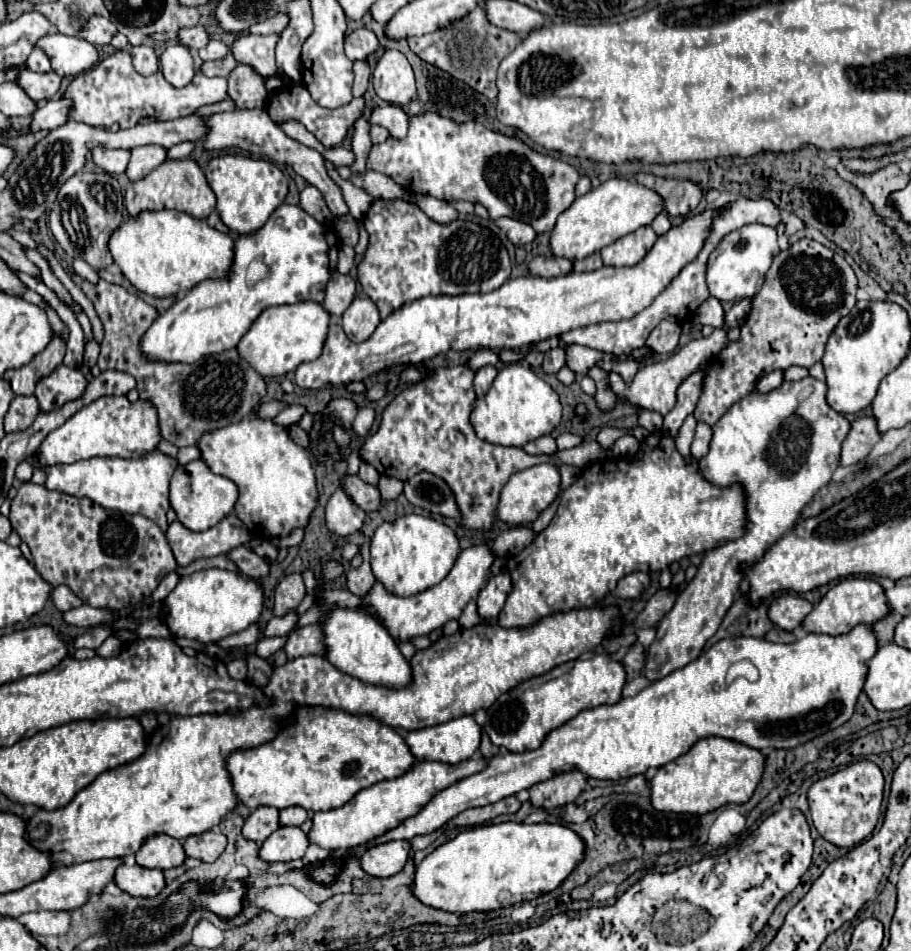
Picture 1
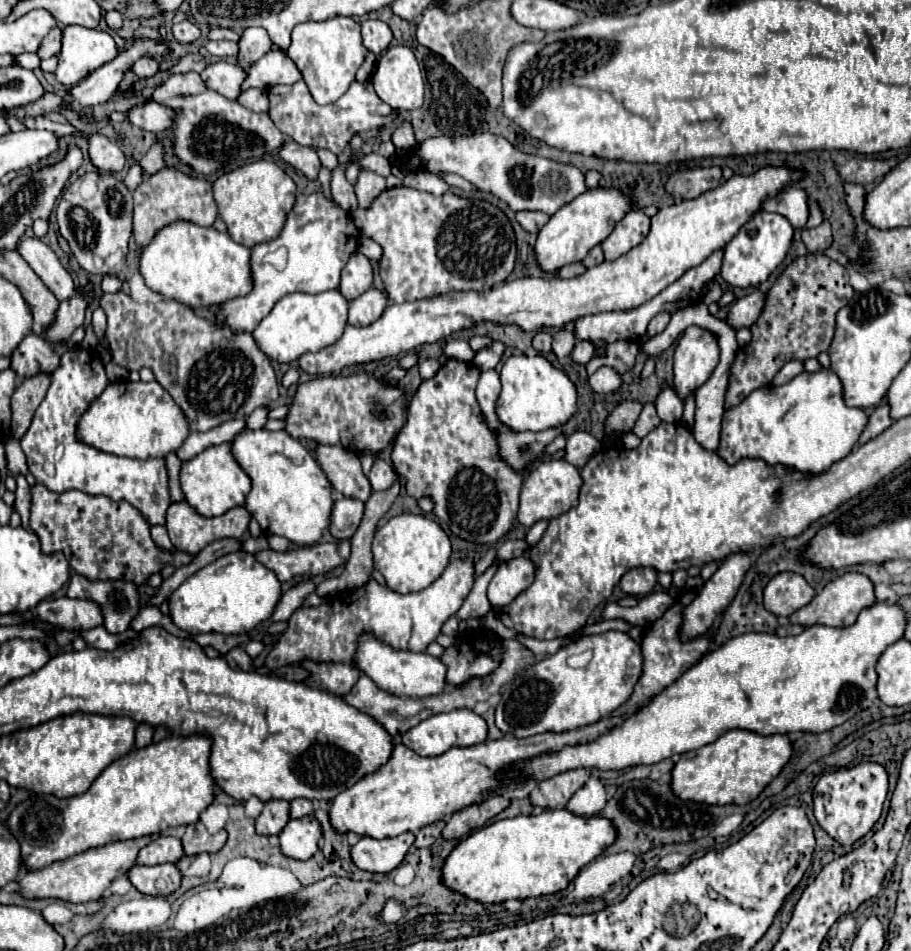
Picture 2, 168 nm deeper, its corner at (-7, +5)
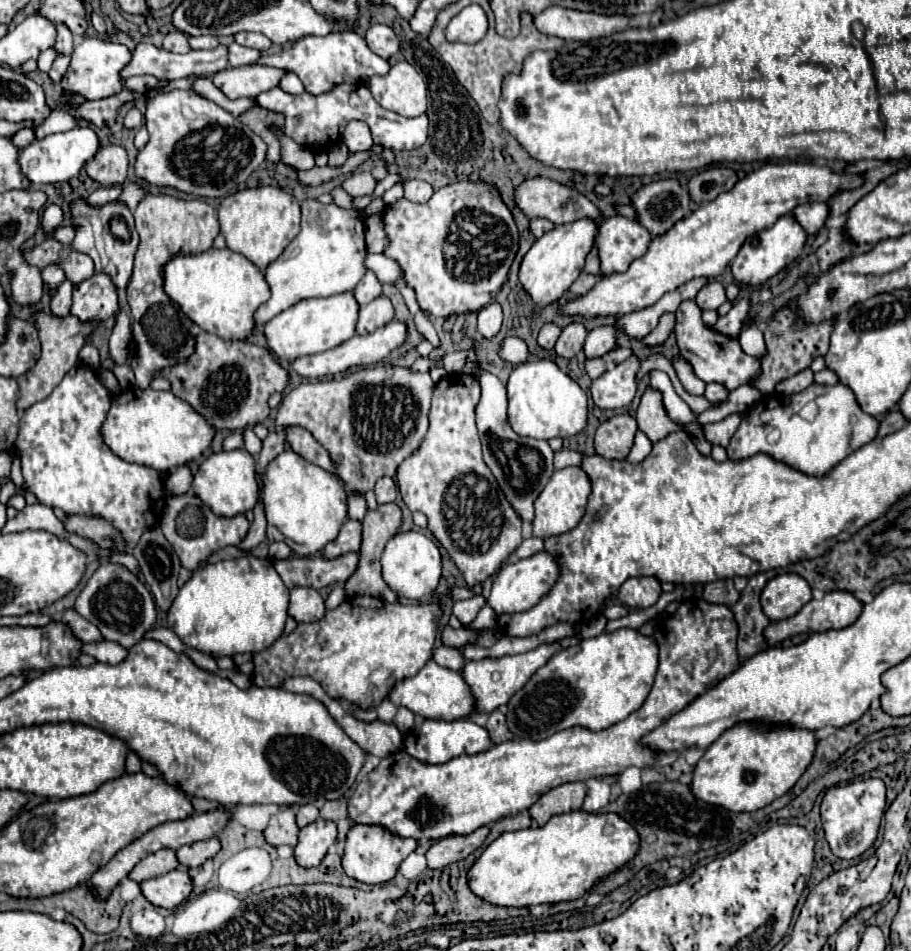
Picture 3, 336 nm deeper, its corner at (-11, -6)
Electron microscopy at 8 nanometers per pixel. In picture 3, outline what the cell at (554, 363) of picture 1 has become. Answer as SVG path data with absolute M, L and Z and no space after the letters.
M570 323L562 329L558 341L556 341L556 353L566 357L566 359L572 359L576 355L580 355L582 347L584 347L584 341L586 341L586 327L582 323Z

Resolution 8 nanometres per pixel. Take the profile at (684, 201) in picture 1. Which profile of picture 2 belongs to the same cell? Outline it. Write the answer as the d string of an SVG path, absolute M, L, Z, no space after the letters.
M716 166L710 168L692 168L692 170L682 170L672 174L666 180L666 192L672 198L682 198L682 200L694 200L702 196L704 192L716 188L720 184L722 170Z

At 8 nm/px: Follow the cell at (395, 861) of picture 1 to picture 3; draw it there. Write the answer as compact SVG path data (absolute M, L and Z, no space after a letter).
M356 823L356 825L350 827L350 831L346 835L346 841L344 841L342 867L344 867L344 873L348 877L354 877L354 879L358 879L362 883L376 885L376 883L390 881L396 875L398 865L414 849L416 849L416 841L414 839L398 837L398 835L394 835L392 831L388 831L382 825L362 825L362 823Z

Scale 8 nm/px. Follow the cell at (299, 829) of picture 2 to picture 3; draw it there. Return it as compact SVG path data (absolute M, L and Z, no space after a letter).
M318 819L304 829L300 829L298 845L294 849L294 855L298 859L298 865L302 867L318 867L318 863L324 859L328 847L336 841L336 825L326 819Z

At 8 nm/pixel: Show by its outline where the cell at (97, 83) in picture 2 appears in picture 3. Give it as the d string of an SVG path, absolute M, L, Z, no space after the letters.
M138 43L138 47L132 51L132 61L122 71L122 79L130 75L154 75L158 79L182 79L182 77L192 77L192 75L214 75L216 71L222 71L228 67L228 47L218 45L216 49L208 51L188 51L184 55L176 55L170 51L164 51L162 47L154 47L150 43Z

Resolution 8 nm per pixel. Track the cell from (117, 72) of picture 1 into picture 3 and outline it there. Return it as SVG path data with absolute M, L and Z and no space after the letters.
M244 65L244 67L226 67L214 75L214 85L228 97L254 99L262 91L278 87L284 77L284 69L268 67L268 65Z

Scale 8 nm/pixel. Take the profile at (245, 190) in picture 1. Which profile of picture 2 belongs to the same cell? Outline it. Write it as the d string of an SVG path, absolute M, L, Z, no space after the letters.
M254 160L238 166L232 172L224 172L214 182L214 198L218 204L220 218L228 226L228 234L238 244L252 248L254 244L274 240L282 230L286 214L294 206L296 184L292 178L270 160Z

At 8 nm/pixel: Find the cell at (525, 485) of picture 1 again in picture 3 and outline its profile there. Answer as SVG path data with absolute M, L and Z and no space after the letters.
M566 467L566 469L554 471L554 475L550 477L544 491L538 495L538 499L534 503L536 517L534 517L534 523L532 523L532 535L540 537L540 539L546 539L546 537L562 535L562 533L574 529L580 523L580 519L586 511L590 491L592 491L590 489L590 479L582 471L582 467Z

